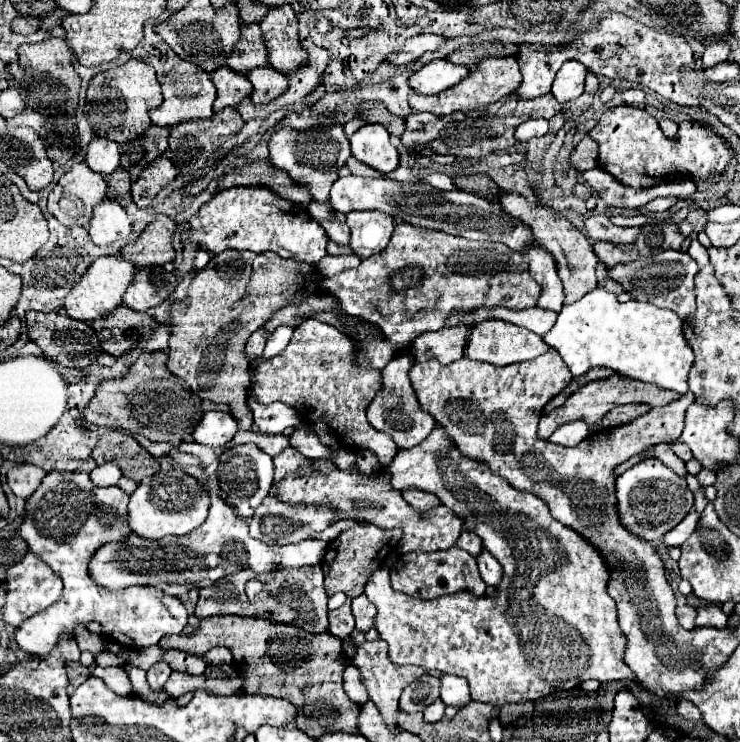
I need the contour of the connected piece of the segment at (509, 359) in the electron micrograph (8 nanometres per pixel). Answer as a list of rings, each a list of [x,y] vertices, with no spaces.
[[[490,320],[490,322],[480,322],[478,326],[474,326],[474,332],[468,338],[464,356],[472,356],[472,360],[480,360],[480,362],[490,362],[494,366],[506,366],[506,364],[514,364],[514,362],[526,362],[532,360],[544,352],[552,350],[552,346],[546,346],[546,342],[542,342],[542,338],[522,326],[514,326],[510,322],[502,322],[502,320]]]

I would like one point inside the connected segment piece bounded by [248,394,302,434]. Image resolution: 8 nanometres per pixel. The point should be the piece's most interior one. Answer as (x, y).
(273, 419)

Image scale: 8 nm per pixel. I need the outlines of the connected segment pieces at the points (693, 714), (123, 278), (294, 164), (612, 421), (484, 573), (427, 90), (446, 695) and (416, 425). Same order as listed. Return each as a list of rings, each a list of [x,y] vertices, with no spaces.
[[[680,698],[678,700],[678,712],[686,718],[686,720],[692,720],[692,722],[698,722],[702,716],[700,716],[700,712],[696,710],[696,706],[692,704],[692,702],[688,702],[688,700],[684,700],[684,698]]]
[[[116,256],[98,258],[96,262],[90,264],[86,274],[80,278],[78,284],[74,284],[74,288],[66,296],[66,302],[64,302],[66,314],[70,318],[82,320],[82,322],[106,318],[106,314],[110,314],[118,306],[122,306],[122,294],[126,292],[126,288],[134,280],[134,274],[136,274],[136,268],[130,262],[126,262],[124,258],[116,258]]]
[[[330,126],[324,130],[294,132],[290,128],[280,128],[270,140],[270,162],[276,168],[288,172],[296,182],[308,186],[310,194],[318,202],[328,202],[328,192],[332,182],[338,178],[336,170],[350,158],[350,142],[342,126]]]
[[[626,404],[626,406],[618,406],[614,410],[610,410],[610,414],[606,414],[606,418],[602,418],[602,428],[616,428],[622,424],[628,424],[632,420],[636,420],[638,416],[646,414],[650,410],[650,406],[646,404]]]
[[[484,550],[476,560],[478,560],[478,568],[480,568],[482,580],[484,580],[488,586],[496,586],[496,584],[502,580],[502,574],[504,574],[502,566],[498,564],[498,560],[496,560],[490,552],[486,552],[486,550]]]
[[[434,60],[410,76],[410,86],[420,94],[430,96],[452,88],[454,84],[462,82],[462,78],[466,78],[468,74],[470,70],[466,66],[452,64],[450,60]]]
[[[442,676],[440,678],[440,698],[446,706],[454,708],[464,708],[470,704],[470,686],[464,678],[460,676]]]
[[[402,352],[386,364],[386,368],[382,370],[382,388],[368,406],[368,422],[376,430],[386,432],[396,442],[398,448],[418,446],[424,438],[430,436],[430,432],[436,426],[436,420],[428,412],[422,412],[422,408],[416,400],[416,392],[410,384],[408,370],[412,366],[412,360],[414,360],[414,356],[410,352]]]

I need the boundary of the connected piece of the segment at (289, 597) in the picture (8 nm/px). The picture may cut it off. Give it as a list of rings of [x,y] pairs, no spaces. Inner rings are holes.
[[[302,566],[298,570],[272,570],[266,574],[252,574],[250,570],[240,570],[228,574],[214,584],[200,588],[200,598],[196,604],[196,616],[208,618],[216,614],[238,614],[238,616],[260,616],[272,622],[296,624],[306,632],[326,632],[328,630],[328,596],[324,592],[322,566]]]

